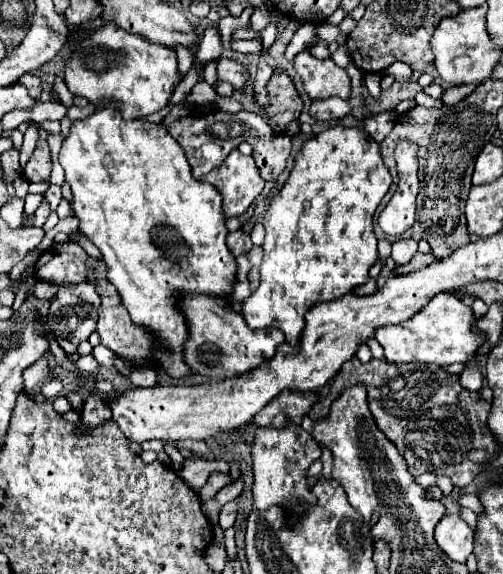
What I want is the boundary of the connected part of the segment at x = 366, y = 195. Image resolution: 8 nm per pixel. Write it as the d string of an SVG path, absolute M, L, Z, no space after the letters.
M331 125L329 131L323 131L319 133L317 137L305 141L303 149L299 151L299 155L295 157L295 167L287 179L287 183L281 187L281 191L271 199L269 203L269 209L265 211L263 215L263 227L265 227L265 241L263 241L263 263L261 263L261 285L259 289L243 301L243 311L241 315L245 317L247 325L251 329L263 329L263 327L277 327L283 331L285 335L285 341L293 347L299 347L299 339L301 339L301 333L303 333L303 327L305 327L305 313L317 305L317 303L323 303L323 301L333 301L337 297L343 297L347 293L353 293L355 287L363 285L369 281L369 269L371 265L377 261L377 237L373 233L373 215L375 215L375 209L377 205L381 203L381 199L385 197L385 193L389 191L391 187L391 175L389 175L389 169L383 165L383 159L381 159L381 153L379 153L379 145L375 141L369 141L367 135L363 131L359 131L357 127L343 127L343 125Z

